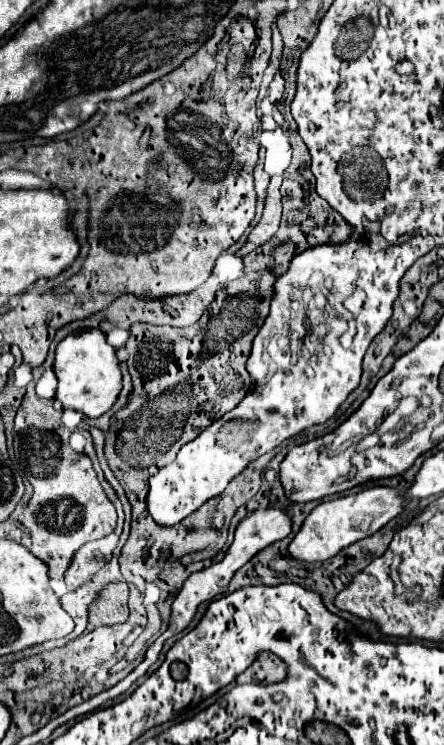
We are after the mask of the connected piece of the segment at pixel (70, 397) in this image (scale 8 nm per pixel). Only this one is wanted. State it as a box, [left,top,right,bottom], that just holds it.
[54,329,122,417]

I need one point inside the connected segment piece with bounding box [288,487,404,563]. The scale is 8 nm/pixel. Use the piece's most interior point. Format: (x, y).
(333, 525)

